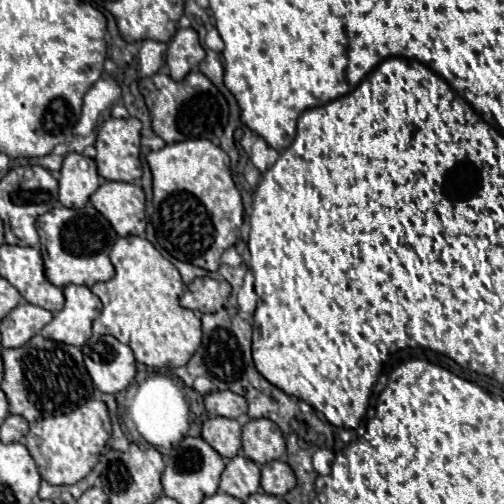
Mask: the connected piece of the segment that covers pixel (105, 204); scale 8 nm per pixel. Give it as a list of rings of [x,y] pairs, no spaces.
[[[106,181],[90,197],[90,203],[112,223],[120,237],[144,235],[146,195],[140,185]]]

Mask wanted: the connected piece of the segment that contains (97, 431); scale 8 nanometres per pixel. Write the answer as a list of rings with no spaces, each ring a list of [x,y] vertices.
[[[90,399],[80,409],[68,415],[50,417],[32,423],[26,435],[26,447],[34,457],[42,479],[46,479],[52,485],[74,485],[94,469],[110,435],[112,435],[112,425],[106,403]]]

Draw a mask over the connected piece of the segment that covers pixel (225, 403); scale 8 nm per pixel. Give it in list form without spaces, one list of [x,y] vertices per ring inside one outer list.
[[[214,391],[214,393],[208,393],[204,397],[204,403],[206,403],[206,411],[210,413],[210,417],[230,417],[230,419],[236,419],[240,417],[242,413],[248,411],[248,403],[242,395],[236,395],[232,391]]]

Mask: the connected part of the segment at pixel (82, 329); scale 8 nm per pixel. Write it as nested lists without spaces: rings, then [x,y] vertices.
[[[86,285],[64,287],[66,305],[42,329],[42,335],[66,345],[82,347],[92,335],[92,323],[102,311],[100,299]]]

